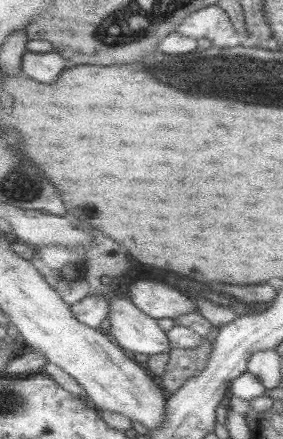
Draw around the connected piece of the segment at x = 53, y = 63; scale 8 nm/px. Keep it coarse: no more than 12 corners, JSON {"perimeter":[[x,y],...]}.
{"perimeter":[[27,52],[24,75],[55,82],[69,68],[61,52]]}

